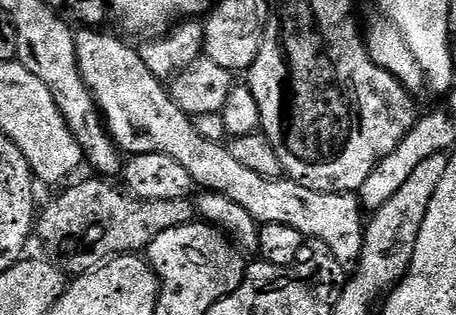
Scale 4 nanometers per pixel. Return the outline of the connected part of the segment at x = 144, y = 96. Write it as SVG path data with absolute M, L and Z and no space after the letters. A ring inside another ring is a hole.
M100 30L76 32L78 66L86 86L104 117L104 125L121 153L129 157L166 154L186 166L193 185L204 192L217 192L230 202L238 202L256 223L294 226L309 241L317 240L338 263L352 266L359 261L364 245L366 216L355 195L346 192L306 190L287 178L267 180L241 166L224 144L209 142L198 134L193 117L187 116L172 100L169 89L142 62L135 47L123 44L116 36L103 36Z

